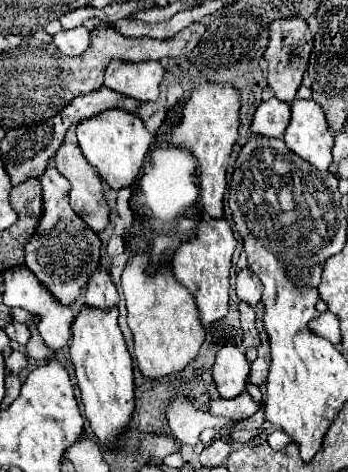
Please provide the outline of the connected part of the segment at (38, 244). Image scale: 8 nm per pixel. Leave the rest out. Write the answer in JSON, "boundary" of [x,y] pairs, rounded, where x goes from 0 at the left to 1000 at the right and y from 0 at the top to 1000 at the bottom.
{"boundary":[[[144,347],[132,356],[132,364],[115,377],[121,390],[121,462],[109,470],[109,483],[92,496],[86,517],[75,517],[69,534],[75,534],[75,564],[86,568],[86,576],[115,593],[121,606],[132,606],[132,614],[184,648],[201,648],[207,640],[218,640],[218,631],[236,623],[236,614],[253,602],[253,589],[293,564],[293,547],[287,547],[287,504],[282,496],[201,441],[195,432],[195,403],[201,390],[195,381]]]}

